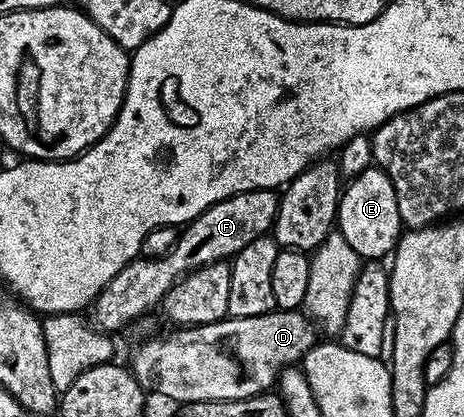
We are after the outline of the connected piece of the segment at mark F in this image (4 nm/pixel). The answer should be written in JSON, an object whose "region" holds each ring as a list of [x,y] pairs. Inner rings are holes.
{"region":[[[276,190],[244,191],[211,205],[199,217],[195,217],[178,234],[177,244],[162,259],[138,257],[124,267],[108,285],[97,294],[91,304],[92,322],[102,332],[114,333],[160,304],[161,299],[179,279],[197,267],[208,263],[232,260],[251,241],[268,236],[277,219],[279,195]]]}

